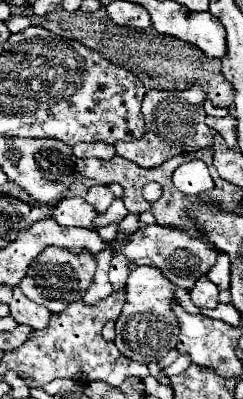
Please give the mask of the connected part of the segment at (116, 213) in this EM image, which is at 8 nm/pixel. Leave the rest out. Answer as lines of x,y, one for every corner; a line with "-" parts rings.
118,197
118,199
110,205
110,209
108,209
104,215
100,215
100,225
104,227
104,225
108,225
108,223
122,221
126,215
128,215
128,211
126,211
126,207
124,207
124,199

